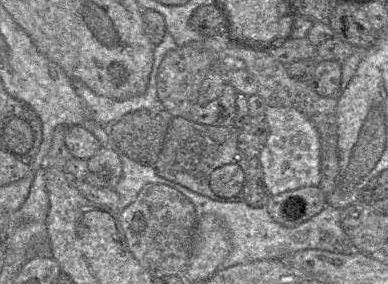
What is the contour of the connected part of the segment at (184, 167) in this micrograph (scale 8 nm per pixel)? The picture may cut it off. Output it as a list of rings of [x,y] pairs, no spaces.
[[[172,116],[154,168],[160,177],[213,200],[220,202],[243,200],[244,187],[249,180],[250,158],[238,148],[238,134],[239,128],[233,126],[204,125],[192,122],[184,117]]]

